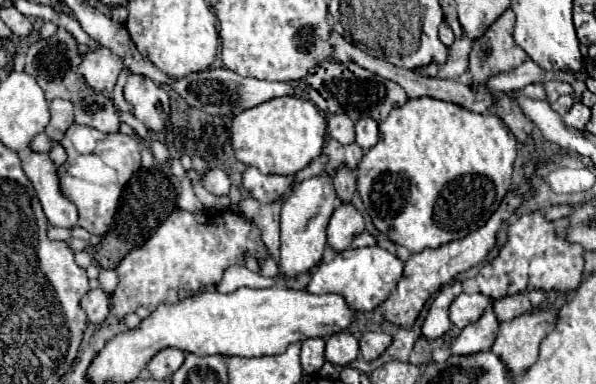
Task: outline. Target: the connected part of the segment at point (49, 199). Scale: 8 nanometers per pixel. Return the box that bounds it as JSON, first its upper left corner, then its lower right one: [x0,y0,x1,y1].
[23,150,77,230]

